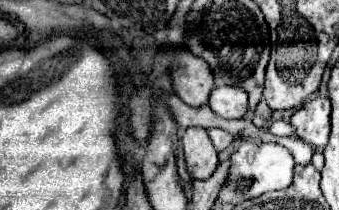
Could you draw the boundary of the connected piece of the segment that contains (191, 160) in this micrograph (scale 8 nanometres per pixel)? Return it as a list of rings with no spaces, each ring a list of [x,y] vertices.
[[[201,127],[185,129],[181,143],[183,143],[183,151],[185,151],[187,173],[193,179],[211,177],[219,165],[219,159],[217,159],[217,151],[213,149],[213,143],[211,143],[207,131]]]

